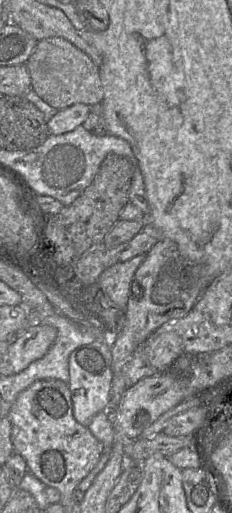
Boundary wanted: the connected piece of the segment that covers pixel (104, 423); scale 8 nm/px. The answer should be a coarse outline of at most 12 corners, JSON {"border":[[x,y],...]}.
{"border":[[108,410],[98,412],[88,425],[102,442],[97,465],[77,488],[86,492],[108,462],[114,441],[114,428]]}

